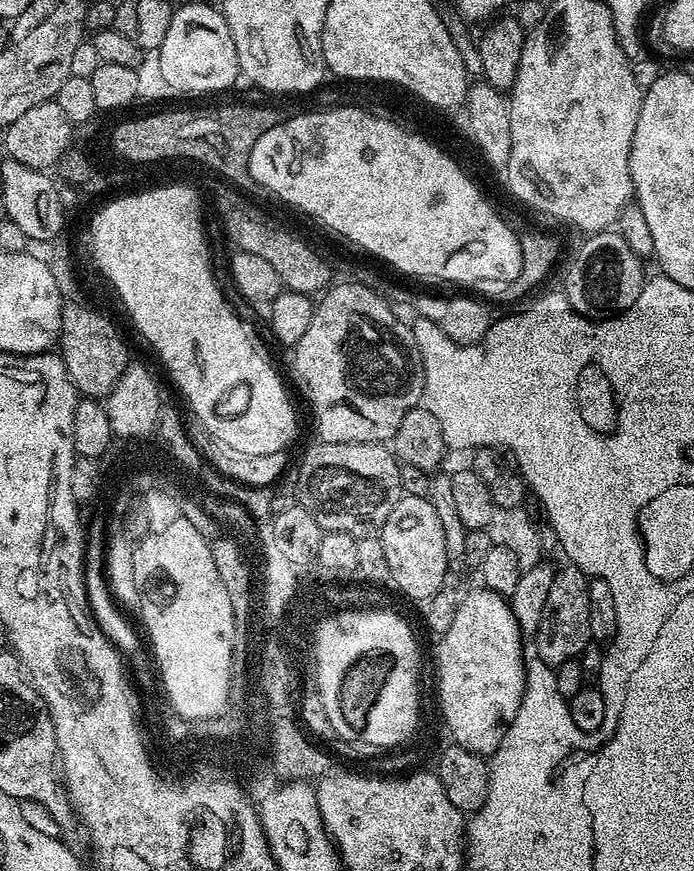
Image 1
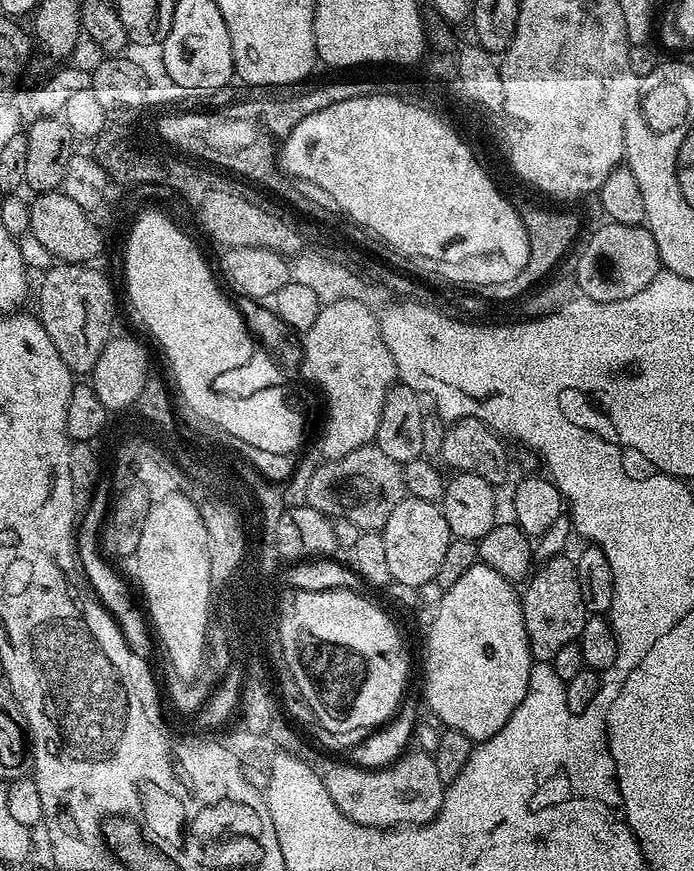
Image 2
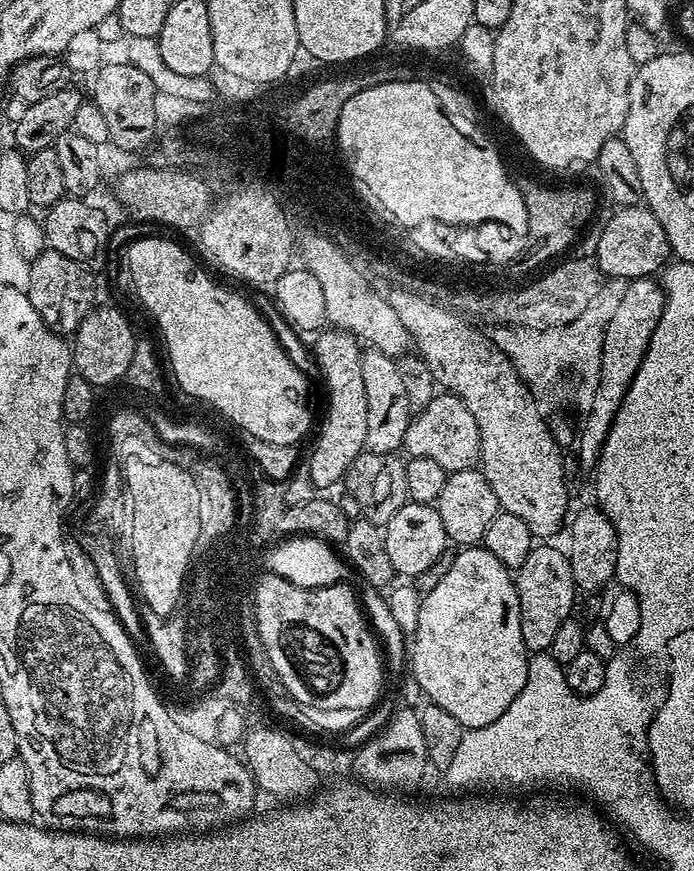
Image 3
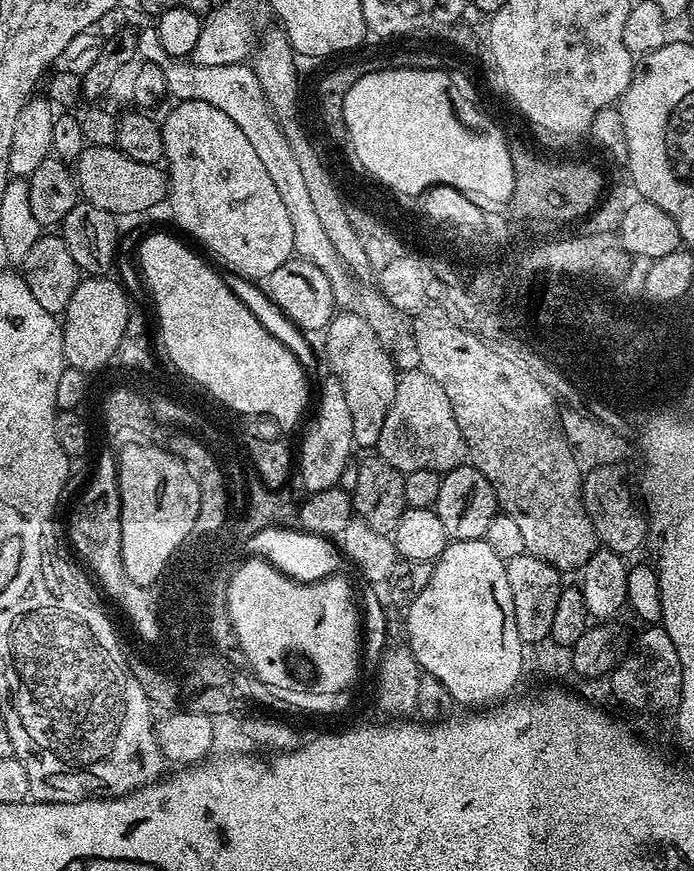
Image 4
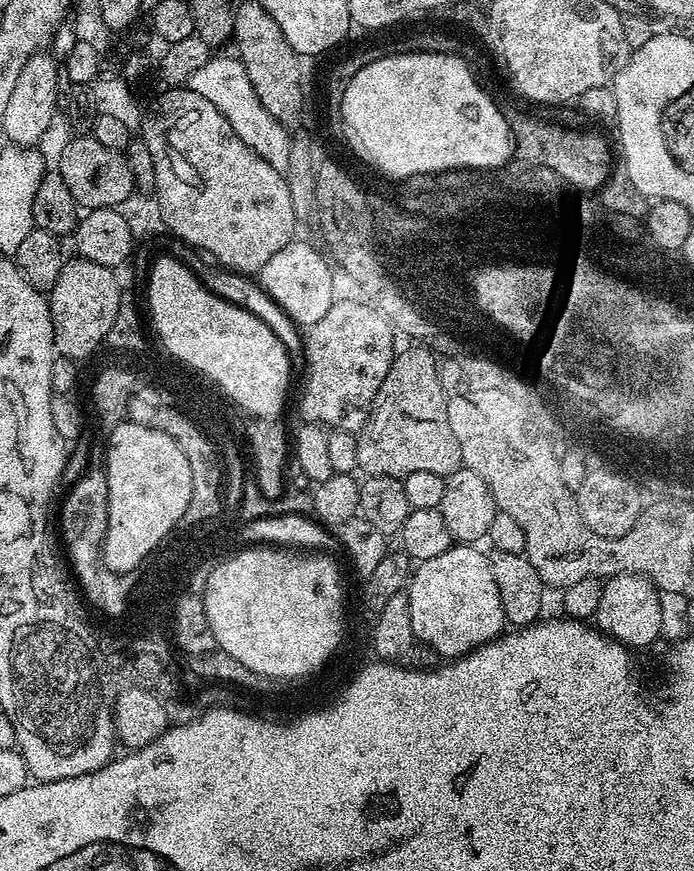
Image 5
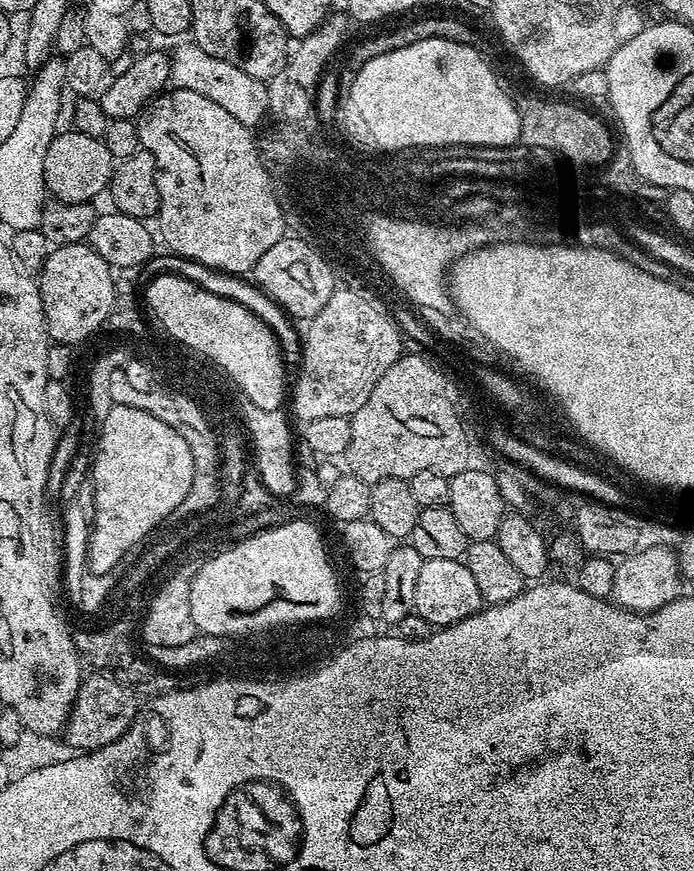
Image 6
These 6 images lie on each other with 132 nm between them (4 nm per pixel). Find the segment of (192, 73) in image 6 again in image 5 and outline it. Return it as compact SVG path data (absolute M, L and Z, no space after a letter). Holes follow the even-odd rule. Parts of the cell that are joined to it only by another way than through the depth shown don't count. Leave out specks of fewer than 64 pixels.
M213 55L206 62L206 66L201 66L198 70L194 70L194 74L190 74L186 86L194 94L202 94L202 98L206 98L206 102L213 104L224 115L226 122L230 122L230 126L236 125L236 129L239 129L248 148L263 153L268 160L272 161L272 164L278 167L284 165L288 152L284 133L276 127L275 121L271 121L267 116L266 108L262 106L255 90L249 87L249 80L246 79L242 68L237 67L235 58L231 55Z

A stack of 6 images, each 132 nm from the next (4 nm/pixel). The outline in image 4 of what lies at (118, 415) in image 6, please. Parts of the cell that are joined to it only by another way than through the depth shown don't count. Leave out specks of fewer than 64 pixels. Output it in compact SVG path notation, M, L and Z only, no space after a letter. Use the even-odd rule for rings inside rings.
M155 443L124 447L119 449L120 465L120 501L122 502L122 566L126 566L126 574L138 582L138 586L152 588L163 574L164 567L173 563L173 556L178 550L184 532L193 529L198 518L199 490L194 479L186 470L186 466L177 456L172 455L167 447Z

